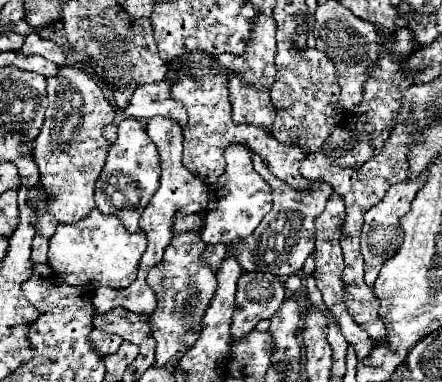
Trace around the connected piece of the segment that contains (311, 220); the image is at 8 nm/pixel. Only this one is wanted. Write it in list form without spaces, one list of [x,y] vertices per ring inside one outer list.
[[[253,153],[251,159],[255,171],[273,189],[273,209],[263,217],[255,233],[243,239],[239,247],[235,247],[235,251],[239,251],[239,263],[243,271],[263,271],[263,273],[273,273],[277,277],[293,275],[303,267],[305,259],[315,247],[315,217],[323,213],[325,203],[333,193],[333,187],[325,181],[311,181],[311,191],[295,191],[293,187],[277,179],[259,155]]]

